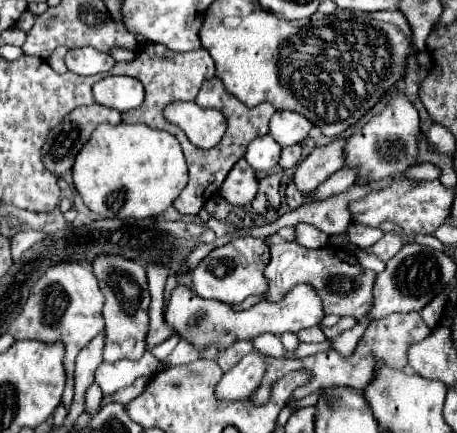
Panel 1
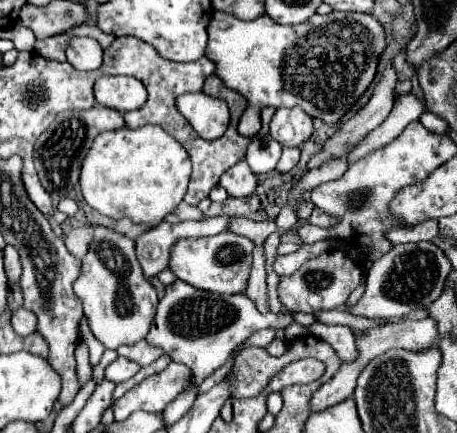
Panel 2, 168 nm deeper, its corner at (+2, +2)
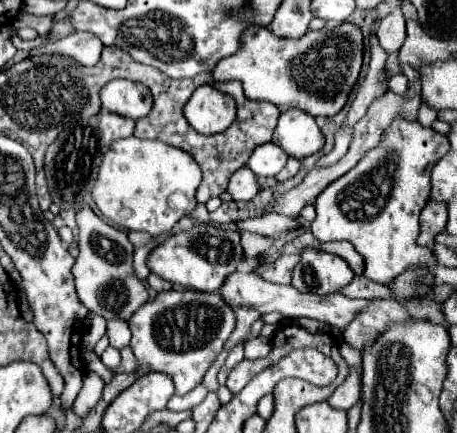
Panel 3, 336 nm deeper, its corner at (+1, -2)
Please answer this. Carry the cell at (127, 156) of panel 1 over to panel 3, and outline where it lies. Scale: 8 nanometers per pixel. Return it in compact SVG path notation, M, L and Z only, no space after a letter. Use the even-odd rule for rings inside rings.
M128 137L128 139L114 141L110 149L106 151L98 177L94 181L92 199L96 207L100 209L100 213L106 219L110 219L116 227L122 227L128 231L144 231L156 237L156 235L168 233L180 217L188 215L196 207L194 191L200 185L200 179L202 179L202 171L186 151L158 139Z

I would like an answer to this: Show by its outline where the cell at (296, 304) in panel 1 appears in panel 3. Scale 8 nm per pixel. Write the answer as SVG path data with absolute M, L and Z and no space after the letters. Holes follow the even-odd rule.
M170 289L140 307L128 325L132 331L130 347L142 365L140 371L148 367L150 371L168 373L174 379L176 395L186 395L202 383L204 373L224 349L226 339L236 327L236 313L220 293Z

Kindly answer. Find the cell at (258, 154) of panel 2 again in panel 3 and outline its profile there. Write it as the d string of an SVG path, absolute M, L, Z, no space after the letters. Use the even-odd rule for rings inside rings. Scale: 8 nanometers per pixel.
M264 143L252 151L248 167L256 175L274 177L286 165L286 159L288 159L288 155L284 153L284 149L280 149L274 143Z

